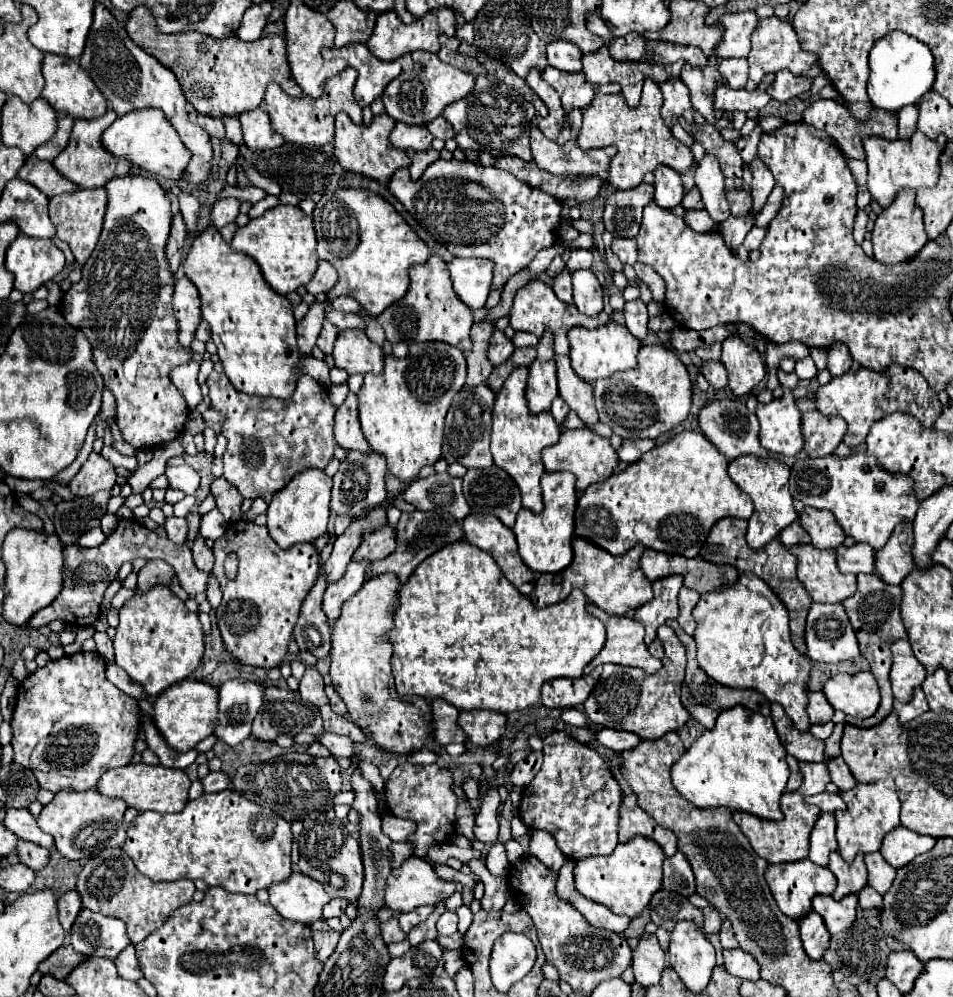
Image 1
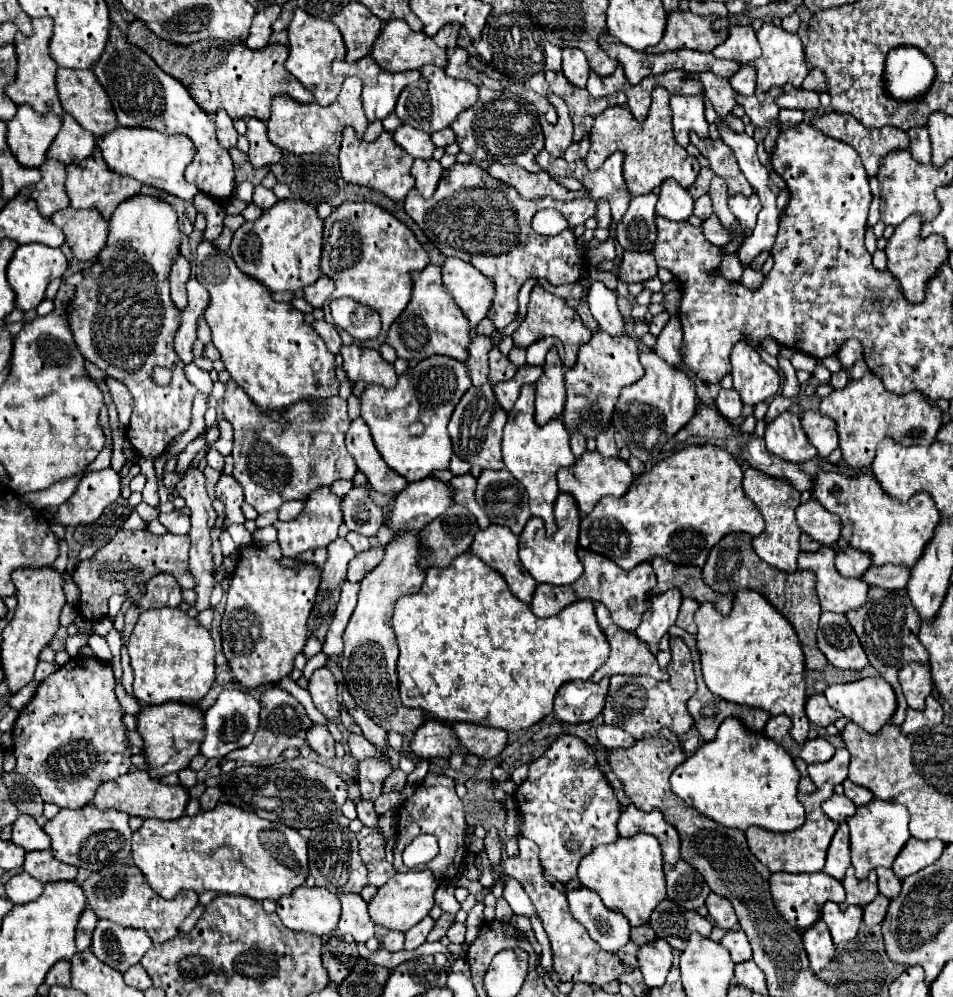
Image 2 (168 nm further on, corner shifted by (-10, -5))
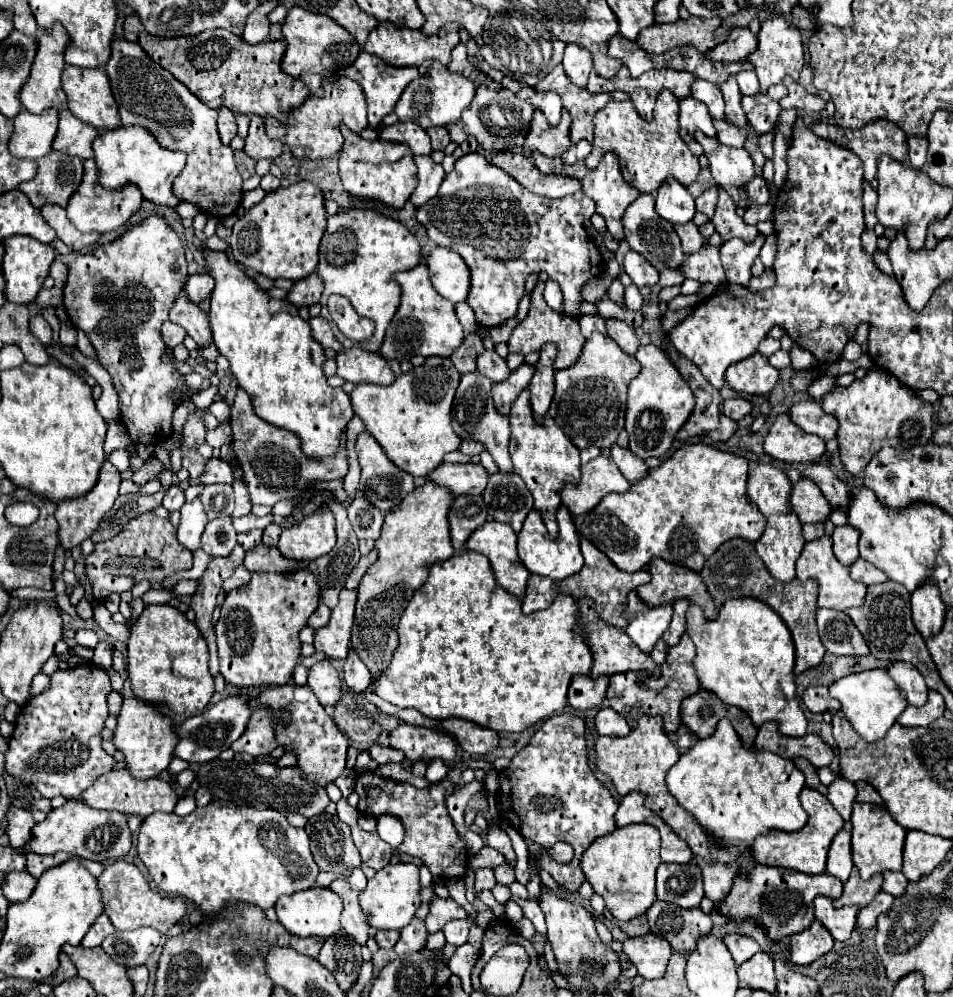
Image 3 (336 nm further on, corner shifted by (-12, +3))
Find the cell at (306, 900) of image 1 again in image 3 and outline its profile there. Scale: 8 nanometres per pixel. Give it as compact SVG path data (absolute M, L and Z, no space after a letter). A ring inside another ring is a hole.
M309 888L291 896L281 896L275 904L277 918L285 926L285 930L293 936L307 938L307 936L319 936L319 938L329 938L339 932L339 916L343 912L343 902L341 898L325 888Z

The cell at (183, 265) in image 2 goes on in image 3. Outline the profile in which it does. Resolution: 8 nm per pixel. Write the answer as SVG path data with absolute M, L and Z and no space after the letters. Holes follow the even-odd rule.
M181 292L173 310L171 310L171 322L181 324L187 334L197 342L195 350L201 350L203 346L207 346L211 342L211 328L209 328L209 316L207 312L203 312L197 304L191 304L187 294Z

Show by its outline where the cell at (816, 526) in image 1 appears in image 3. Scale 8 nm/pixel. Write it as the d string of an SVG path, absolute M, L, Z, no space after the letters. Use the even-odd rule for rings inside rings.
M801 476L791 486L789 506L803 524L805 522L825 522L831 512L831 506L827 504L827 500L821 494L821 490L817 488L817 484L813 484L813 480L809 480L805 476Z

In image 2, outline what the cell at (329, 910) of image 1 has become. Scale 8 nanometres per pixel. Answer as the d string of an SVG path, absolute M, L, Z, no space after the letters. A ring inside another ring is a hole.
M339 894L341 900L341 918L339 932L351 934L357 942L367 942L375 936L375 924L371 924L367 904L359 894Z

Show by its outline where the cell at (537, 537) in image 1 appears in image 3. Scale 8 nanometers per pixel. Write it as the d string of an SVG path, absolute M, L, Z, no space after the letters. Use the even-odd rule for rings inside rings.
M565 506L559 508L557 522L559 522L559 538L551 540L545 524L541 520L541 514L537 510L531 510L523 522L521 532L517 534L517 550L519 550L519 558L521 558L523 566L531 574L547 576L551 580L565 580L583 568L583 556L579 550L579 536L577 536L577 530L573 526L573 518L569 516L569 510Z

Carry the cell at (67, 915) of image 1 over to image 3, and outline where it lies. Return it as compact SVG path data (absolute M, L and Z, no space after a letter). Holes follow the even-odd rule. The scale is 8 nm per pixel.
M101 914L101 916L97 918L97 922L91 926L91 930L87 932L87 936L81 940L81 944L83 944L85 948L101 946L101 942L105 940L105 936L109 936L109 934L113 934L113 932L115 932L113 924L109 922L109 918L107 918L105 914Z

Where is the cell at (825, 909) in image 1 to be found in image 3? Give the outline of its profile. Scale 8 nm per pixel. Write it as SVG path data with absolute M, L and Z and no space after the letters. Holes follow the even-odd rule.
M817 896L817 900L813 900L813 908L815 908L815 918L821 920L821 924L829 930L829 934L835 940L839 942L849 940L855 928L859 908L853 908L853 906L835 908L833 900L827 896Z

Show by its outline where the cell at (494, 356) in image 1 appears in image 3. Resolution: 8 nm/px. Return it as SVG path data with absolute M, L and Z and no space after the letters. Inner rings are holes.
M487 350L477 356L477 372L493 382L503 382L511 374L505 360L495 350Z

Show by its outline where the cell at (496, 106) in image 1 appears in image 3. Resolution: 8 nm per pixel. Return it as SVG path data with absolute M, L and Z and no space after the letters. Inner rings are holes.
M477 86L471 106L461 114L461 120L455 124L449 124L447 130L451 140L455 140L457 144L463 142L467 136L475 136L479 146L485 150L515 150L515 148L521 148L529 132L531 116L533 116L533 106L513 96L513 92L509 92L507 88L501 88L499 92L495 92L485 86Z

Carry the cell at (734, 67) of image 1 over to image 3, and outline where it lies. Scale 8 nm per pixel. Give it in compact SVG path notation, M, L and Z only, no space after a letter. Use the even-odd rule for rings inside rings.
M743 70L735 78L737 78L737 84L739 84L741 94L753 96L753 94L759 92L759 80L757 80L757 74L753 70Z

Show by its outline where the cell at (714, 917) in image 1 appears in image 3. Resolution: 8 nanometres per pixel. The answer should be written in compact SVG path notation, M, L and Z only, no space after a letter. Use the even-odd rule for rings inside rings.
M719 720L715 734L695 742L685 754L681 754L679 762L667 772L665 782L671 796L677 800L677 804L685 808L707 834L713 836L711 838L713 856L709 860L695 858L697 864L701 864L705 896L711 898L713 902L719 902L729 894L733 886L733 878L737 874L733 872L733 864L737 864L737 856L741 856L741 852L751 850L753 840L757 836L769 834L771 830L799 832L807 822L807 812L801 808L799 802L799 792L805 786L805 776L793 766L791 760L783 760L779 756L763 754L755 750L745 750L741 746L737 732L731 728L729 720Z

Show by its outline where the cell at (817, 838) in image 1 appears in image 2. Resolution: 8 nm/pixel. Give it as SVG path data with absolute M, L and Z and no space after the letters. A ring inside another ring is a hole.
M839 824L831 844L829 844L829 850L827 850L827 862L825 862L825 868L823 872L827 872L829 876L837 878L837 880L843 880L845 876L845 870L851 866L851 860L849 860L849 828L847 824Z

